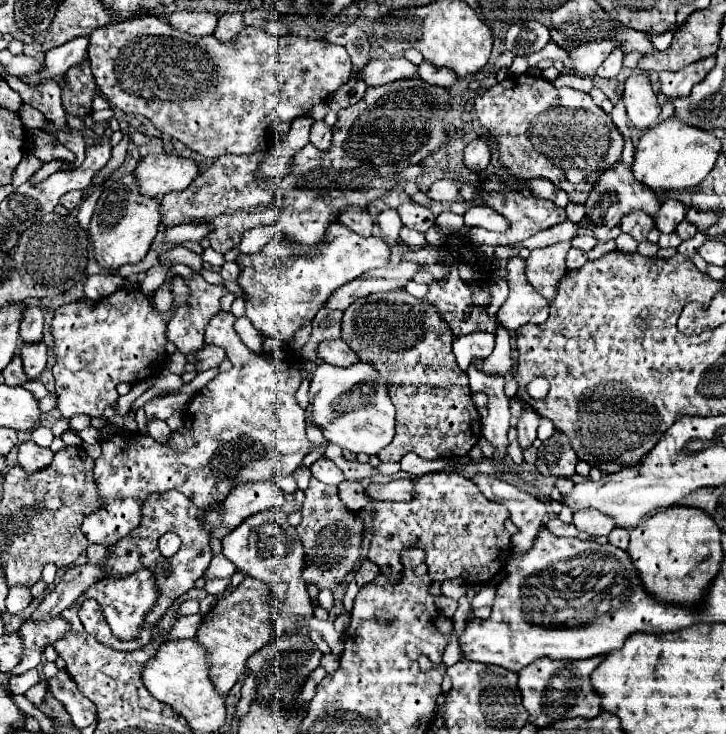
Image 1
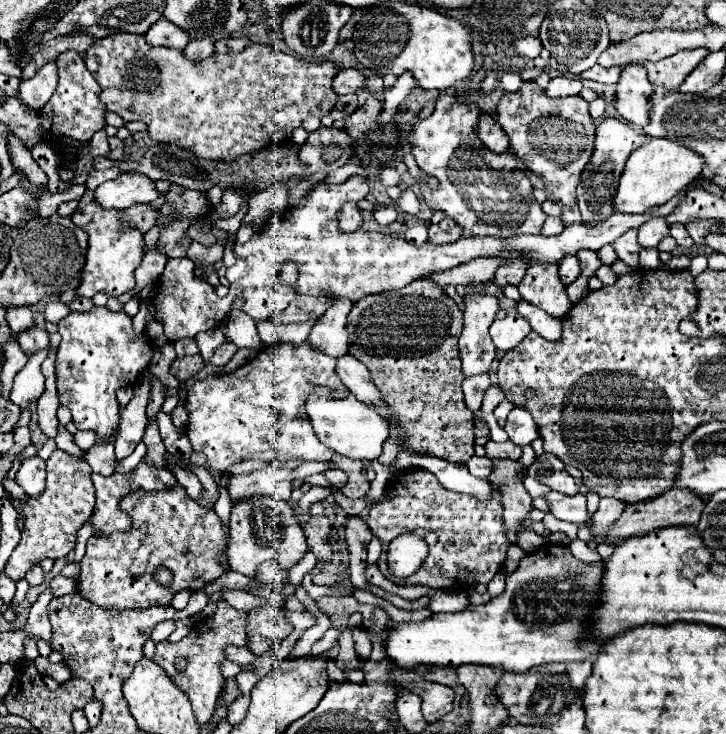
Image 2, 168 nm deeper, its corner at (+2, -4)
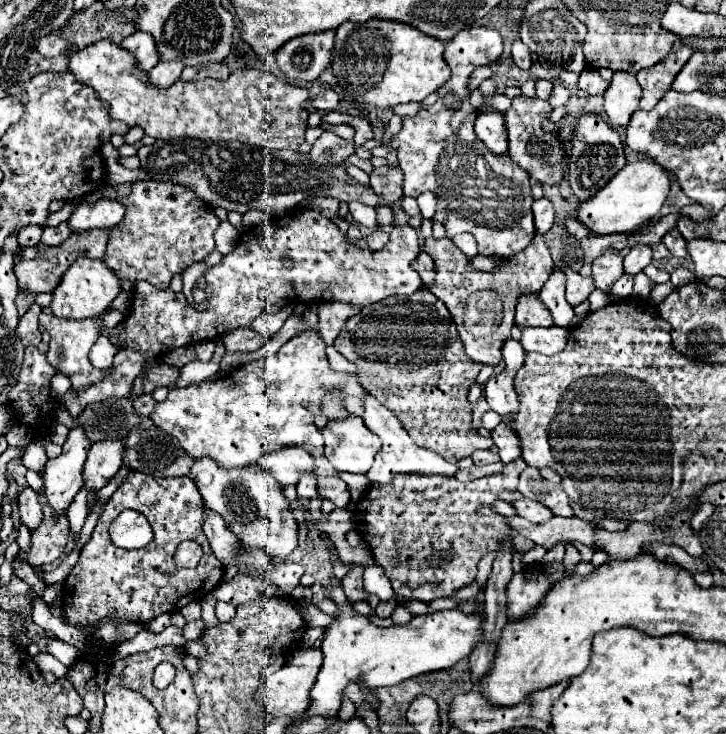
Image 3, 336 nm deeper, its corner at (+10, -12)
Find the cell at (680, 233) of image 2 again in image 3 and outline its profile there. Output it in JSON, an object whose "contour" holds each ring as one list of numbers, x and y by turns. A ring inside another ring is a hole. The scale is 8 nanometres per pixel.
{"contour":[[674,228,670,230,664,238,662,238,662,244,668,248,668,252,672,256,680,256,680,258,686,258,688,252,686,252,686,240,682,238,682,234]]}

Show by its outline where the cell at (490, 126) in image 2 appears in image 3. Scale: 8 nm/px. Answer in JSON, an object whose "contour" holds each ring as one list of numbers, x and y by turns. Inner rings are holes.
{"contour":[[480,112,474,122,476,136,496,154,504,154,508,148,508,134,502,112]]}

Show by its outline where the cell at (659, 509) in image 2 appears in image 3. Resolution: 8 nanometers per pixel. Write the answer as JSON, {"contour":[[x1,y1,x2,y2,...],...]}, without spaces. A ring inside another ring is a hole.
{"contour":[[520,516,506,518,506,524,520,532,524,538,532,540,534,544,546,546,546,544,556,544,560,540,570,540,570,542,582,542,586,546,592,544,592,538,596,534,596,526,588,524,576,516,572,518,558,518,554,516,548,522,542,524,532,524]]}

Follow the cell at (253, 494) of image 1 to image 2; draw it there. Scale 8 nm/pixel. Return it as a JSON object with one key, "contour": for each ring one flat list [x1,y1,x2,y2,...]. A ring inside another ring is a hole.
{"contour":[[296,460,292,462,276,462,280,466,278,472,264,468,252,474,232,476,228,482,228,494,230,500,242,502,248,498,260,498,260,496,276,496,280,500,290,500,292,492,292,476,290,470,298,466]]}

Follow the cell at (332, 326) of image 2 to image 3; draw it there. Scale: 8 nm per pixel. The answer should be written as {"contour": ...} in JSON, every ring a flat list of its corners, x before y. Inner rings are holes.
{"contour":[[328,346,328,348,326,348,326,358,328,358,332,370,348,372,348,374,354,374,354,372,356,372,356,366,354,366,352,362,348,362,340,352,336,352,334,346]]}

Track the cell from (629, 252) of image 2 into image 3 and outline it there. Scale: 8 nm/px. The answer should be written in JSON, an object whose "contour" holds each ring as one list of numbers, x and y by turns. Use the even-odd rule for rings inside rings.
{"contour":[[608,248,606,254,596,256,592,260,592,280,596,290,602,290,604,294,610,296,612,284,622,276,620,264,622,264,622,256,614,248]]}

